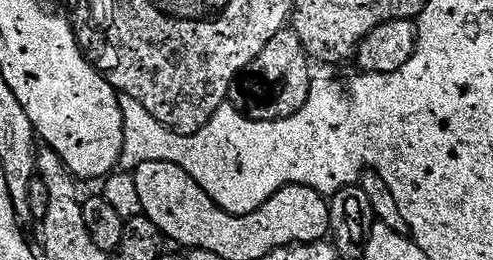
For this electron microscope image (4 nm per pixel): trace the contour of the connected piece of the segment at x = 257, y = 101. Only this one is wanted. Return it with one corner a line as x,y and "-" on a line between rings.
292,27
282,29
266,46
245,71
238,76
232,90
232,101
241,112
253,121
279,121
288,119
308,103
308,91
312,80
311,58
300,43
300,35

